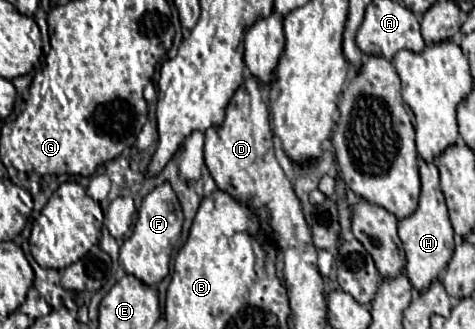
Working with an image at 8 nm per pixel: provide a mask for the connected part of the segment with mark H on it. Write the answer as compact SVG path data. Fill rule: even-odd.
M420 159L418 163L420 163L420 183L422 183L420 201L412 215L398 221L398 235L406 251L406 275L418 291L424 291L444 271L444 265L448 265L454 249L454 231L448 219L444 195L440 191L436 165L424 159Z

